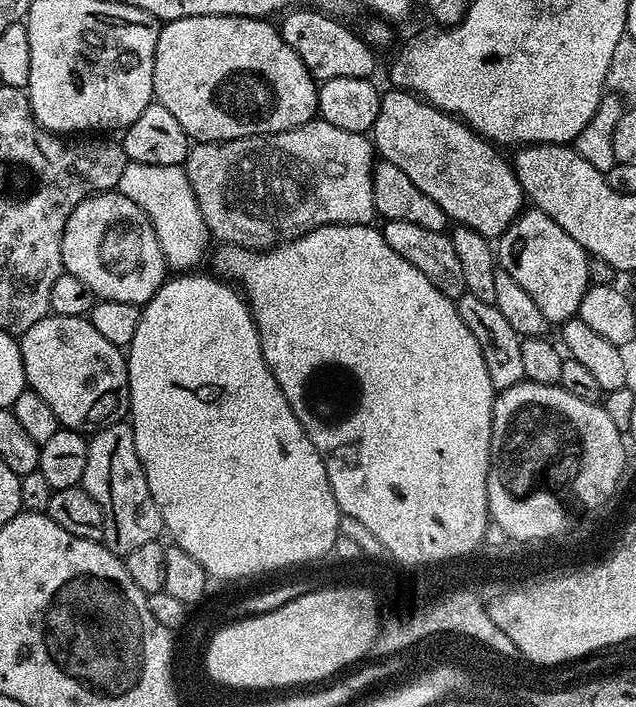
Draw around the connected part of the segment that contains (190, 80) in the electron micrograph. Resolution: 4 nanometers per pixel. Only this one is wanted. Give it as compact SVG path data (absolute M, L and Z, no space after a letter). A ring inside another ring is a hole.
M191 16L181 20L169 20L161 27L158 34L158 46L154 50L154 100L166 106L174 118L178 118L178 126L186 130L186 134L196 142L215 142L217 140L237 140L247 136L269 136L282 130L294 130L317 115L316 90L318 81L306 70L302 58L286 46L279 27L268 18L259 16Z

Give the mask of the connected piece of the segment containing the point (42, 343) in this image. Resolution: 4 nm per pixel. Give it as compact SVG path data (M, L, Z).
M44 316L20 337L20 353L24 363L27 387L37 392L50 405L64 430L99 430L121 423L129 411L128 361L125 353L114 342L106 342L88 319L82 316Z

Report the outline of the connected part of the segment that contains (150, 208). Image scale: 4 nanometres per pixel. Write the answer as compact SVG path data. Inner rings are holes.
M129 161L122 177L117 180L116 188L151 219L164 255L168 248L172 248L172 256L176 256L176 252L184 252L184 212L188 212L188 220L196 220L196 216L202 216L202 212L181 165L148 166L145 163Z

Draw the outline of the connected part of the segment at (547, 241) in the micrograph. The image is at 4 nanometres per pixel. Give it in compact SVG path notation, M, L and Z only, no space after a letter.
M533 207L521 211L513 224L498 237L494 251L499 267L510 274L534 302L538 302L538 310L542 310L549 325L559 326L579 313L582 298L590 287L590 257L574 238L570 238L570 234L566 234L566 230L562 230L562 226L558 226L558 222L554 222L554 218Z

